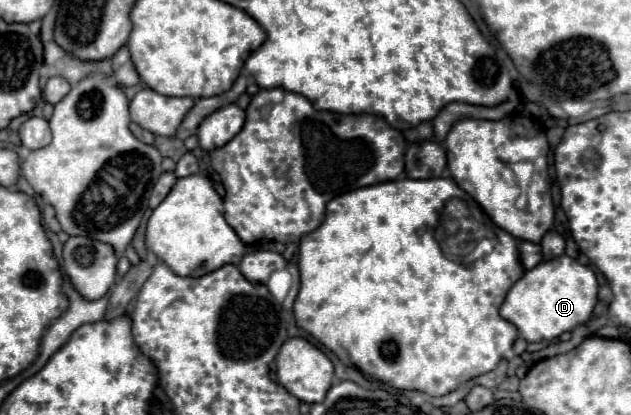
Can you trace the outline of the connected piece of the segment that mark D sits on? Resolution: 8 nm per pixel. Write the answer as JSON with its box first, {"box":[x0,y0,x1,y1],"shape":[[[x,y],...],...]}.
{"box":[501,255,599,343],"shape":[[[559,255],[559,259],[549,259],[539,263],[539,267],[533,267],[531,271],[525,271],[525,275],[509,289],[505,303],[501,305],[501,317],[511,321],[519,333],[525,337],[527,343],[533,341],[551,341],[557,339],[561,333],[565,331],[573,331],[577,325],[583,325],[585,321],[589,321],[593,307],[597,303],[597,293],[599,293],[599,283],[597,277],[593,273],[591,267],[581,265],[577,259],[569,257],[569,255]]]}

